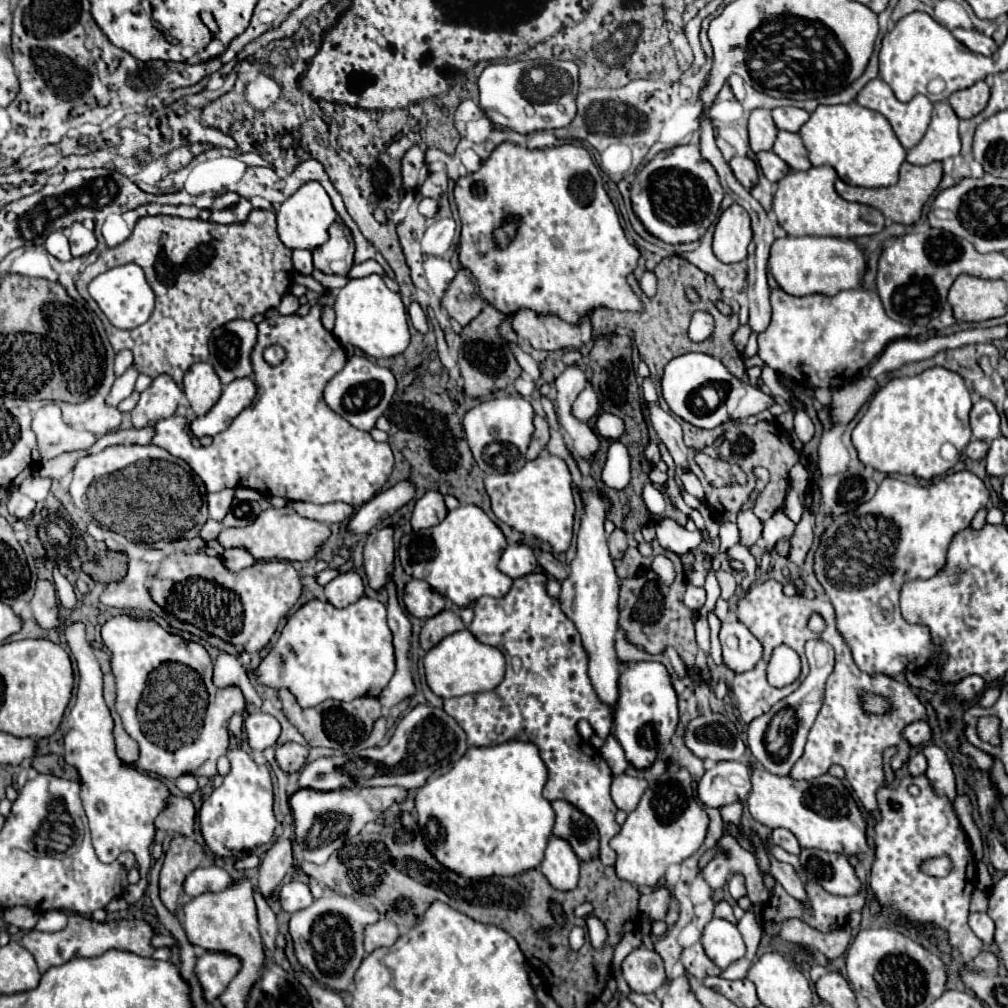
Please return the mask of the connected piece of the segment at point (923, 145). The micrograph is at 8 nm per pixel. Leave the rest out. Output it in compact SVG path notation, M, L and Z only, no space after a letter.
M936 102L930 126L926 136L908 150L906 160L910 164L930 164L934 160L944 160L948 156L960 154L960 134L958 134L960 118L946 102Z

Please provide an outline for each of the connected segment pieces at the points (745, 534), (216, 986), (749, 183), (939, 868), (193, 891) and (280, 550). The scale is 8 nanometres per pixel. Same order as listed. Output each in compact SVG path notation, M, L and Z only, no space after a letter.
M752 508L740 510L736 524L740 528L740 542L748 548L754 546L762 536L762 520L756 518L756 514L752 514Z
M204 952L196 964L196 976L208 1000L218 998L240 972L240 958L224 952Z
M734 156L730 162L730 168L734 172L734 176L740 180L740 184L744 188L754 188L756 182L758 182L758 168L754 164L754 160L750 160L748 156L746 158L740 158L740 156Z
M944 856L942 858L934 858L934 860L928 860L926 864L922 864L922 870L926 874L932 874L932 876L946 876L950 872L950 868L952 868L952 864Z
M218 866L196 868L184 880L184 892L188 896L200 896L204 892L220 892L226 886L230 886L232 882L234 880L228 876L228 872L222 870L222 868L218 868Z
M268 508L264 510L252 524L244 528L224 528L218 534L218 542L222 548L246 548L256 560L310 560L320 550L324 540L330 536L330 528L322 522L308 520L298 516L292 508Z

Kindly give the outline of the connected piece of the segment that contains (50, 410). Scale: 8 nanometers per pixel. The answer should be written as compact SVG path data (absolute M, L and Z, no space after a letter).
M50 402L42 406L32 422L32 430L38 438L40 446L40 456L44 460L56 458L62 452L78 452L78 450L88 450L94 442L96 436L90 432L80 432L68 426L62 420L60 406Z

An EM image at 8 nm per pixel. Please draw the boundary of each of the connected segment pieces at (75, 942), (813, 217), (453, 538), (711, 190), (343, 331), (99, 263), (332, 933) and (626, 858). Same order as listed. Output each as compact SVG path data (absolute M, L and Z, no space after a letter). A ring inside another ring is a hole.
M72 912L72 914L68 914L66 928L62 928L60 932L42 932L42 934L26 932L20 938L20 944L34 956L38 970L44 974L48 968L60 966L60 964L64 964L76 956L78 958L92 958L92 956L104 954L110 948L128 950L128 952L134 952L138 956L152 956L156 950L152 946L154 936L156 936L156 930L144 918L132 918L132 920L120 918L116 924L116 922L94 922L94 918Z
M812 166L806 172L790 172L778 182L772 210L780 226L790 236L816 234L816 236L854 238L864 234L878 234L884 228L884 216L880 210L840 198L834 188L834 180L836 170L832 170L832 166Z
M468 504L468 508L450 510L448 516L426 530L404 534L398 556L404 572L412 578L428 582L434 590L444 594L458 606L470 606L482 596L502 598L512 586L512 578L498 570L498 560L506 550L508 540L504 532L488 518L488 514Z
M676 146L650 160L632 182L632 208L650 234L666 244L694 242L718 218L724 188L716 170L704 162L698 146Z
M378 274L350 280L340 288L336 302L336 326L332 334L342 346L352 344L372 358L390 358L402 354L410 343L408 312L398 292L392 292Z
M256 208L250 212L244 224L226 224L226 226L208 222L208 220L198 220L198 218L186 220L186 218L174 218L174 216L144 216L136 222L126 242L104 250L94 264L90 264L84 272L80 272L76 280L76 288L80 296L92 306L92 310L104 322L106 334L116 352L124 348L132 350L134 366L138 372L148 374L152 378L156 378L158 374L170 374L176 380L176 384L182 386L184 372L194 362L208 360L208 338L214 332L214 328L224 326L230 320L240 320L240 318L250 320L254 314L264 314L268 308L278 306L292 278L294 278L292 250L288 250L276 234L276 214L272 210ZM128 262L136 262L146 272L146 280L156 294L156 308L146 324L132 330L116 330L116 326L108 322L104 312L90 298L86 288L88 288L88 282L98 274Z
M332 894L314 900L308 908L298 910L290 918L290 936L294 940L298 962L306 972L314 976L314 980L330 990L348 990L358 970L364 946L362 946L362 932L366 924L374 924L380 918L376 910L368 910L358 902Z
M670 766L666 770L666 778L660 778L646 788L636 810L632 810L622 824L620 834L610 842L618 854L618 878L636 886L654 886L670 864L686 860L702 846L706 830L708 814L694 794L690 772L686 768Z

